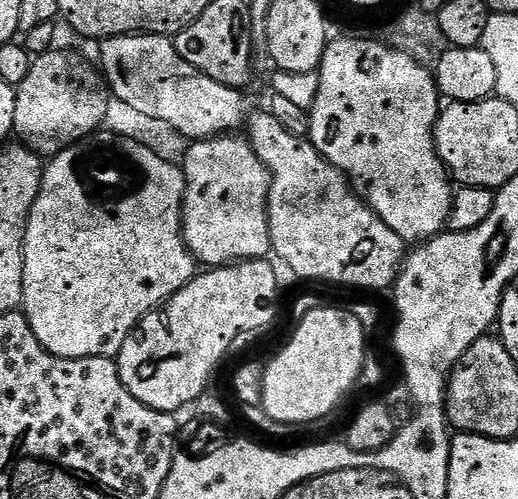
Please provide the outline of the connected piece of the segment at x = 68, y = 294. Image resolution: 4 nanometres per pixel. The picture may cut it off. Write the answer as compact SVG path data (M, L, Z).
M141 142L124 144L124 148L128 148L130 155L136 156L136 161L140 164L140 168L144 168L146 186L144 187L144 192L140 192L140 196L132 196L128 200L124 200L124 204L116 204L112 208L96 208L92 204L88 204L88 200L84 200L84 192L80 192L80 184L76 184L76 174L79 170L72 172L72 156L76 156L76 152L70 152L67 148L64 148L49 159L52 161L47 161L44 177L40 183L40 193L38 198L34 198L34 206L28 215L26 238L24 239L24 303L22 311L24 317L30 322L30 330L34 330L40 345L55 356L61 356L62 358L86 358L87 356L119 357L126 338L136 329L136 325L149 312L157 311L174 293L182 290L182 286L189 284L192 281L192 277L197 275L198 272L198 261L184 241L182 218L184 217L186 182L184 181L183 167L179 163L171 164L163 158L158 158L154 151L147 146L142 146Z

